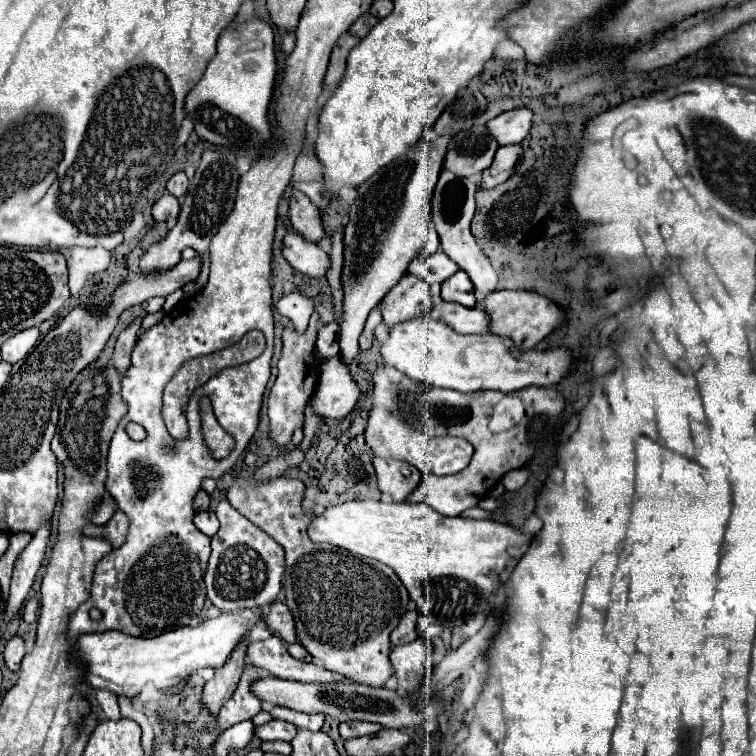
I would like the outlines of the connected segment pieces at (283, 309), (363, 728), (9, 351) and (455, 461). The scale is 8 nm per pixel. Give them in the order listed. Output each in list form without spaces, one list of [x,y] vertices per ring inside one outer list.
[[[291,292],[287,296],[283,296],[277,304],[275,304],[277,312],[287,316],[293,322],[295,332],[305,332],[307,324],[309,324],[309,316],[313,312],[313,304],[307,296],[303,296],[301,292]]]
[[[369,722],[339,724],[339,734],[343,736],[343,740],[357,738],[357,736],[367,736],[367,734],[375,734],[375,732],[379,732],[379,730],[381,730],[381,726],[379,726],[379,724],[369,724]]]
[[[29,328],[29,330],[17,332],[15,336],[11,336],[11,338],[5,340],[3,346],[1,346],[3,360],[9,362],[9,364],[15,364],[15,362],[25,360],[27,354],[33,352],[33,348],[37,346],[39,336],[41,336],[39,328]]]
[[[435,438],[435,460],[433,460],[433,474],[457,474],[461,472],[473,456],[473,446],[463,438]]]

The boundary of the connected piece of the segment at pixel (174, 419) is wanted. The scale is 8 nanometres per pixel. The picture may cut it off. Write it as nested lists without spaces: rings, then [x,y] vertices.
[[[225,348],[223,352],[215,352],[209,356],[199,356],[199,358],[191,358],[187,360],[179,372],[167,382],[165,386],[165,394],[163,394],[163,420],[165,426],[169,430],[169,434],[173,438],[185,438],[187,436],[187,420],[185,420],[185,410],[187,410],[187,402],[191,398],[191,392],[199,386],[203,386],[211,376],[219,374],[223,368],[227,366],[235,366],[235,364],[243,364],[243,360],[239,360],[235,348]]]

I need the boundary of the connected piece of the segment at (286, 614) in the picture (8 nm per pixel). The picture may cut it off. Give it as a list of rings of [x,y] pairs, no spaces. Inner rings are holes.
[[[273,602],[271,606],[271,612],[265,616],[265,622],[269,628],[273,628],[275,632],[279,632],[289,644],[297,642],[297,636],[295,636],[295,620],[291,616],[291,610],[283,604],[283,602]]]

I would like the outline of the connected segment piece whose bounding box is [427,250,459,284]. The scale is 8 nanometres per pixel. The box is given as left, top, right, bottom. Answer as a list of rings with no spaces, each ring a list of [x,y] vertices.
[[[441,250],[427,256],[427,266],[429,266],[435,282],[439,282],[439,284],[443,284],[447,278],[451,278],[459,270],[459,266],[455,266],[453,260],[449,260],[445,256],[445,252],[441,252]]]

